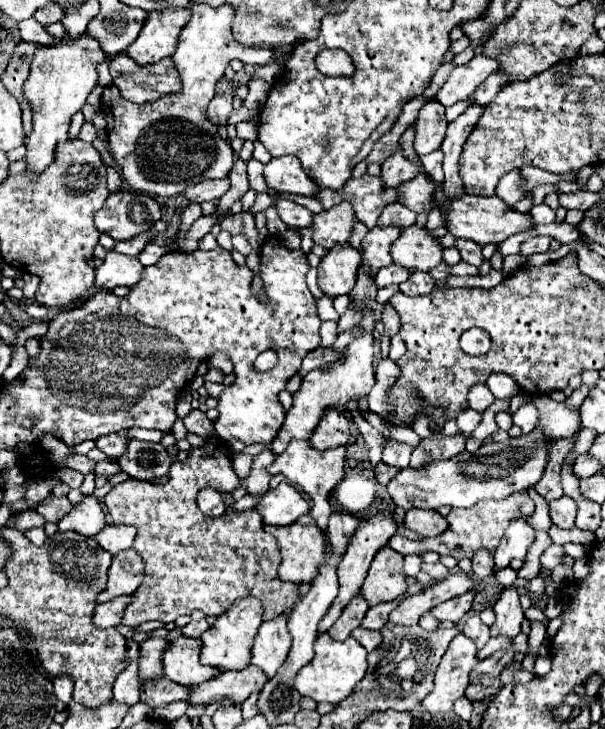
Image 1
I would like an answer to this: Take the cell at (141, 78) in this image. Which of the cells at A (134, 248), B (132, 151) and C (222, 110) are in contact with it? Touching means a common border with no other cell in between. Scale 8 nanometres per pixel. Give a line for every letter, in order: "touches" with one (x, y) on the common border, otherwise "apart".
A: apart
B: touches (157, 97)
C: apart

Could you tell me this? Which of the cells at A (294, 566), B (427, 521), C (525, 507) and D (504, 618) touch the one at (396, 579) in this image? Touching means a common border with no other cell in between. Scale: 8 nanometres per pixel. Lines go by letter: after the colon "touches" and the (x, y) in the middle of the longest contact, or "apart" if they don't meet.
A: apart
B: apart
C: touches (395, 550)
D: apart

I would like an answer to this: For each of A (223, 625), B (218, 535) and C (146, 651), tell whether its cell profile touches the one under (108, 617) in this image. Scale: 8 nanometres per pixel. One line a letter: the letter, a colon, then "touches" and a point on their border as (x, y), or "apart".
A: apart
B: touches (124, 608)
C: apart

